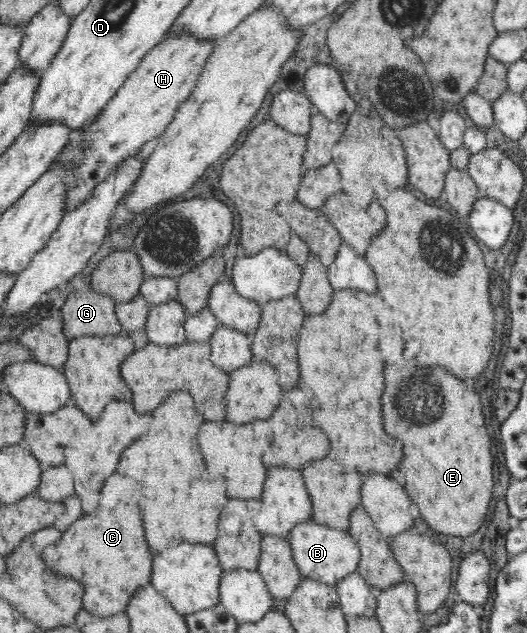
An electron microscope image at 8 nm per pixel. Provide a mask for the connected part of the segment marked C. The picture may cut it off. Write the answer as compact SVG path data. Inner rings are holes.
M119 474L109 476L101 490L101 504L97 508L97 514L83 516L81 520L77 520L65 534L60 532L61 540L55 546L47 546L42 551L42 564L45 564L49 572L81 582L84 588L82 608L97 616L109 617L113 614L125 613L126 603L133 598L134 591L151 583L149 576L153 554L149 552L145 540L145 532L141 526L143 520L139 508L133 502L133 492L135 490Z

